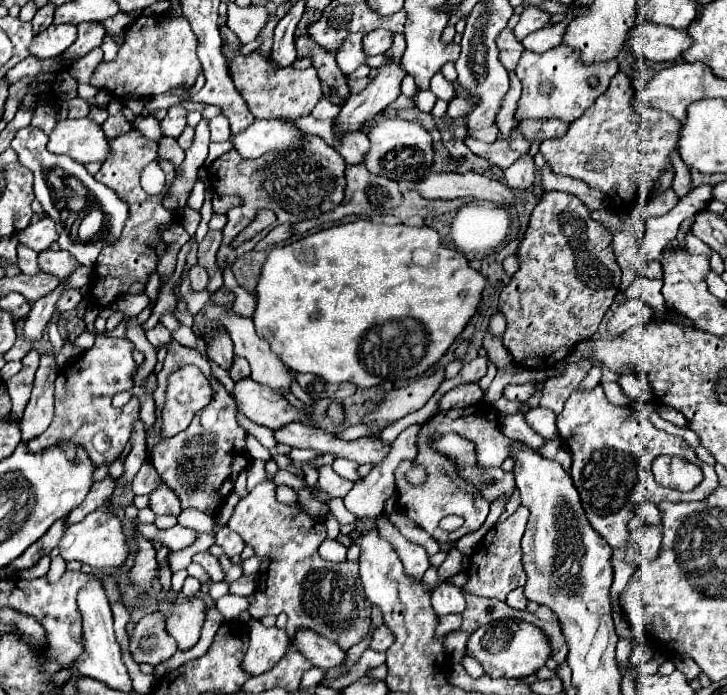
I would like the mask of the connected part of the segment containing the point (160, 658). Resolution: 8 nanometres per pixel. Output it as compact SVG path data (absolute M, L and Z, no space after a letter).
M147 614L141 618L133 632L129 634L129 652L137 664L157 666L171 658L177 650L177 644L165 630L163 614Z

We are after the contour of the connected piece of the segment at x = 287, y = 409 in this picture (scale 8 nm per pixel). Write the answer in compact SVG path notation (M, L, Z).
M243 378L235 382L233 398L237 410L245 418L249 418L255 424L267 426L271 430L277 430L289 422L303 420L299 410L295 410L285 396L273 394L273 390L253 382L251 378Z

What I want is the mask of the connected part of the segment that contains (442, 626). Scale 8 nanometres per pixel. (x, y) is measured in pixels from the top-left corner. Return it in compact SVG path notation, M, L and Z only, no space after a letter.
M449 614L449 616L441 616L439 624L437 624L435 636L440 637L453 630L461 628L461 614Z

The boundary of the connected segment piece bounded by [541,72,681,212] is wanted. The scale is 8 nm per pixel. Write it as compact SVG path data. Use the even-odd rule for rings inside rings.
M617 72L611 78L609 90L601 98L597 98L597 102L581 116L581 120L569 126L565 138L557 138L557 142L549 140L541 144L541 154L555 174L583 180L585 184L601 190L609 198L617 196L617 207L614 208L621 208L622 212L630 210L630 206L633 206L637 200L648 200L659 182L659 176L673 166L669 154L677 146L677 130L681 128L681 122L677 122L673 116L661 114L659 110L649 110L647 116L633 114L631 98L633 98L631 78L627 78L623 72Z

